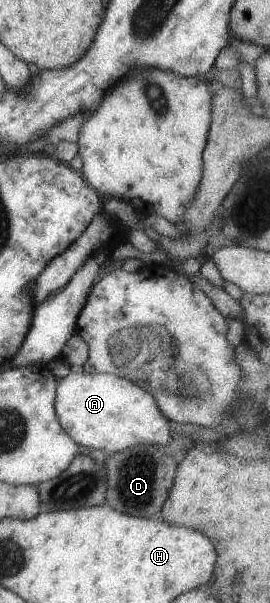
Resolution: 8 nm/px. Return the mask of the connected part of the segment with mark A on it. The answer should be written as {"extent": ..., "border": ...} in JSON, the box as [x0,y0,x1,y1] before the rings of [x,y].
{"extent":[54,372,172,454],"border":[[[70,372],[60,378],[55,389],[54,409],[60,427],[74,443],[88,449],[104,449],[110,454],[142,444],[152,444],[158,449],[165,449],[172,435],[170,421],[160,413],[154,398],[134,382],[112,374]]]}

